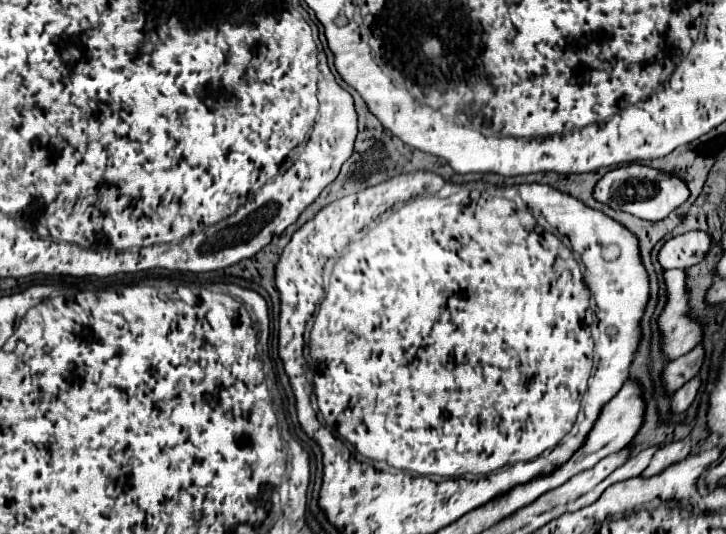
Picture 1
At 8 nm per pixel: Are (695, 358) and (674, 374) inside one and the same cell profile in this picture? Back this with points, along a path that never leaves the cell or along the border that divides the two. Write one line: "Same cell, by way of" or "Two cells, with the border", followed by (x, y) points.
Same cell, by way of (682, 362)

